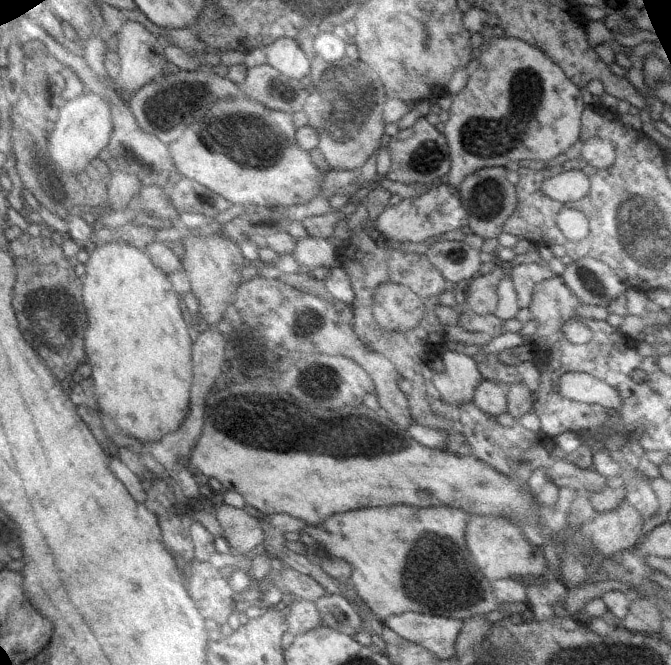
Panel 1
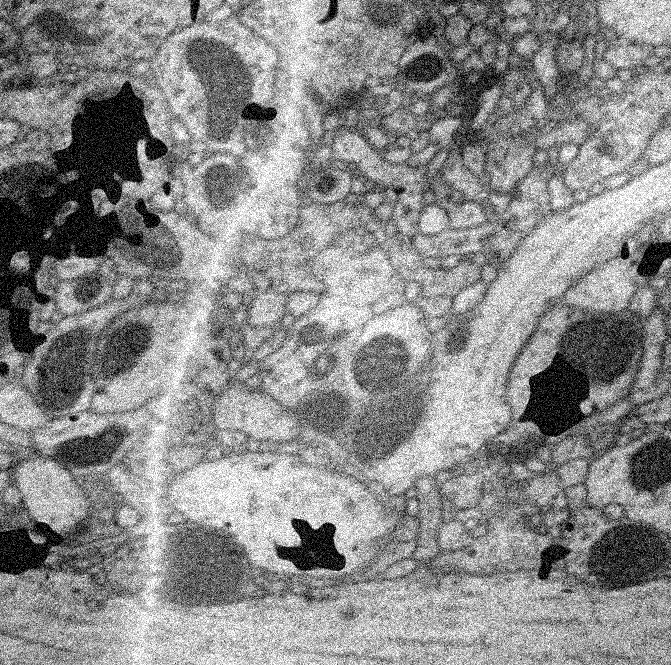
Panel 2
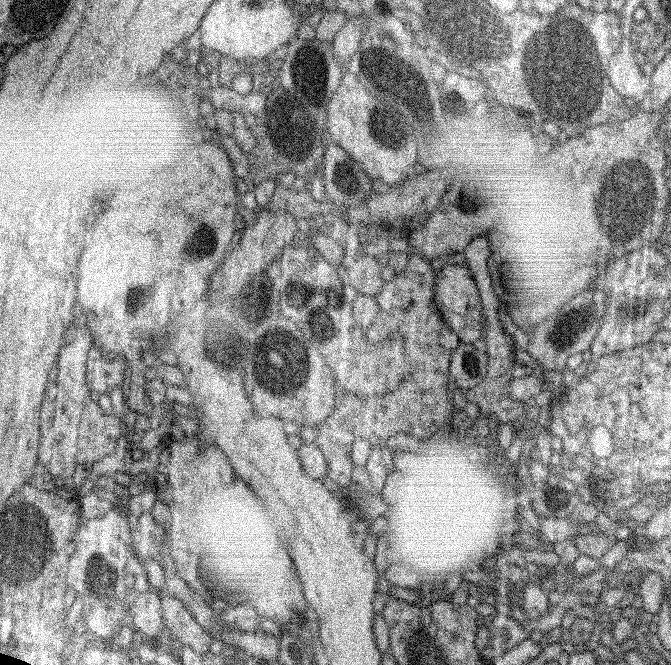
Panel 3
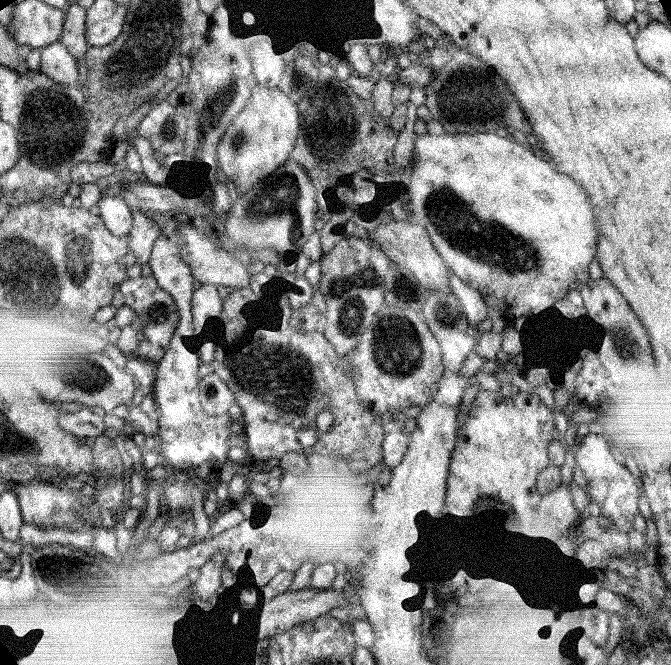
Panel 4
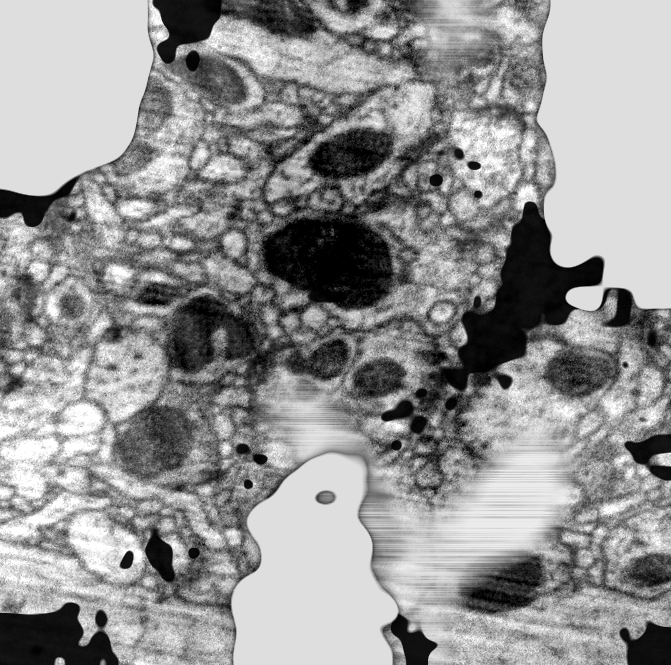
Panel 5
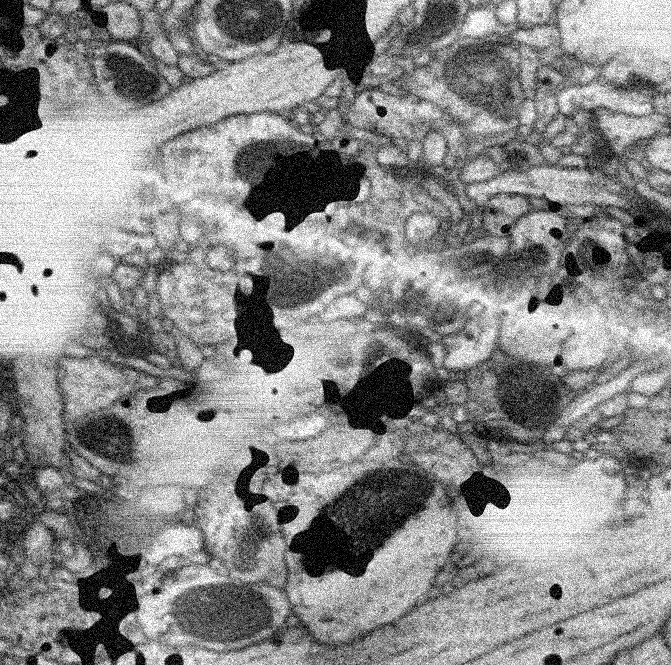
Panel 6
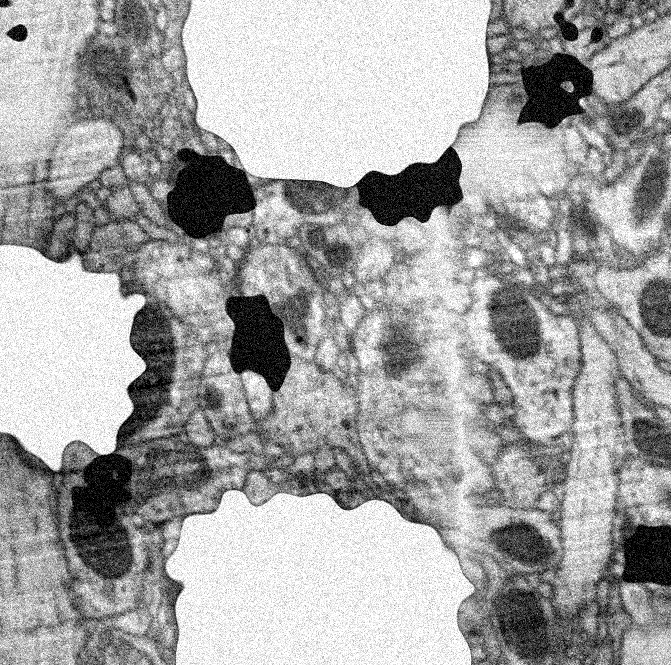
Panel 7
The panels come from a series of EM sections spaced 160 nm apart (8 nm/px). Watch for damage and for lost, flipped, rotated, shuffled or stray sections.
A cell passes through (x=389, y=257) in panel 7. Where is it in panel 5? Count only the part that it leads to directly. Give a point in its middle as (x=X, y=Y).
(x=226, y=274)

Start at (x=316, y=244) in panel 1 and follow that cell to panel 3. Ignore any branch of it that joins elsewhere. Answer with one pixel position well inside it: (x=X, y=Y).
(x=364, y=274)

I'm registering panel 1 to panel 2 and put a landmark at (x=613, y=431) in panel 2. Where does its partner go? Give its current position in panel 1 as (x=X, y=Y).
(x=365, y=627)

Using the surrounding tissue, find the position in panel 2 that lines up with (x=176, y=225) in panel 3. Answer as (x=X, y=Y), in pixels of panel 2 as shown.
(x=285, y=508)

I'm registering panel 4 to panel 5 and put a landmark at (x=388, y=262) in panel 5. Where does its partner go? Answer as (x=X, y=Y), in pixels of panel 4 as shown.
(x=302, y=414)

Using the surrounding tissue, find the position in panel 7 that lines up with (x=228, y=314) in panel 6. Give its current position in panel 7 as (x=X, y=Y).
(x=381, y=430)

